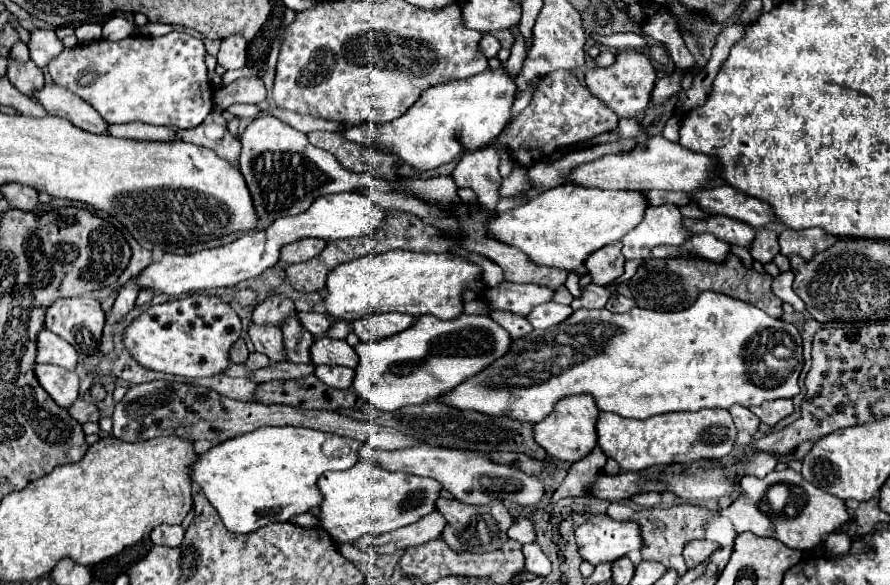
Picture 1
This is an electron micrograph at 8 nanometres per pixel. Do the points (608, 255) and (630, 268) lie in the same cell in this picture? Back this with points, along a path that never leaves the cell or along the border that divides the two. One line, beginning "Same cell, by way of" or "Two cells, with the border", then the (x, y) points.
Two cells, with the border (611, 284), (614, 280), (617, 280), (617, 278), (623, 275), (626, 260)

